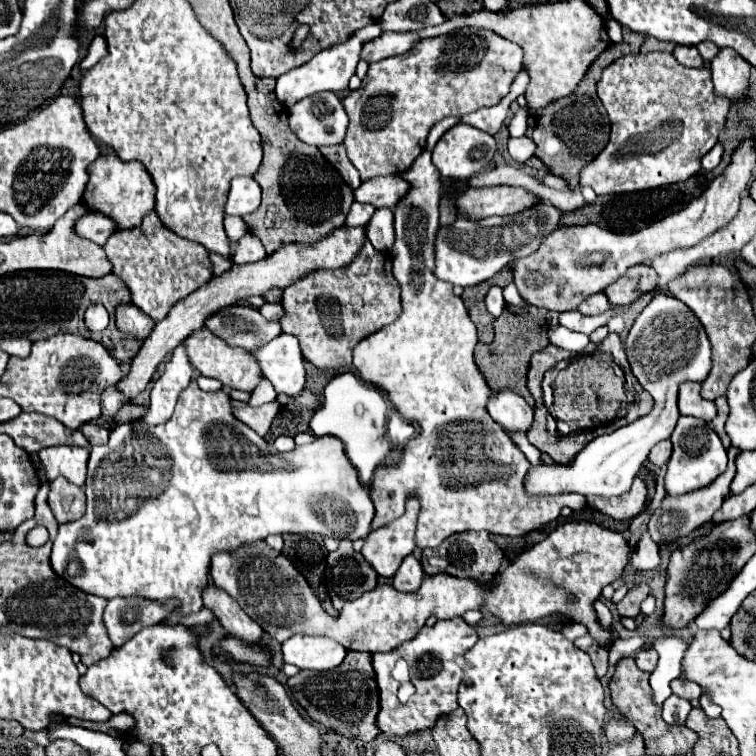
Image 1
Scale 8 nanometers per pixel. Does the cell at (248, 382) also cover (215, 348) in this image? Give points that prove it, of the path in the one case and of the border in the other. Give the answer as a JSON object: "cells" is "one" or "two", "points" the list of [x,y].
{"cells":"one","points":[[240,384],[235,381]]}

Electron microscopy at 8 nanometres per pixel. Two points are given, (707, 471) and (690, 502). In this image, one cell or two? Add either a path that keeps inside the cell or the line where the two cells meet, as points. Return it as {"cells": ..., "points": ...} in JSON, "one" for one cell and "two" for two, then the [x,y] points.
{"cells":"two","points":[[667,495],[683,496],[685,493],[697,492],[699,489],[707,488],[711,483],[714,483],[715,479],[727,470],[727,450]]}

